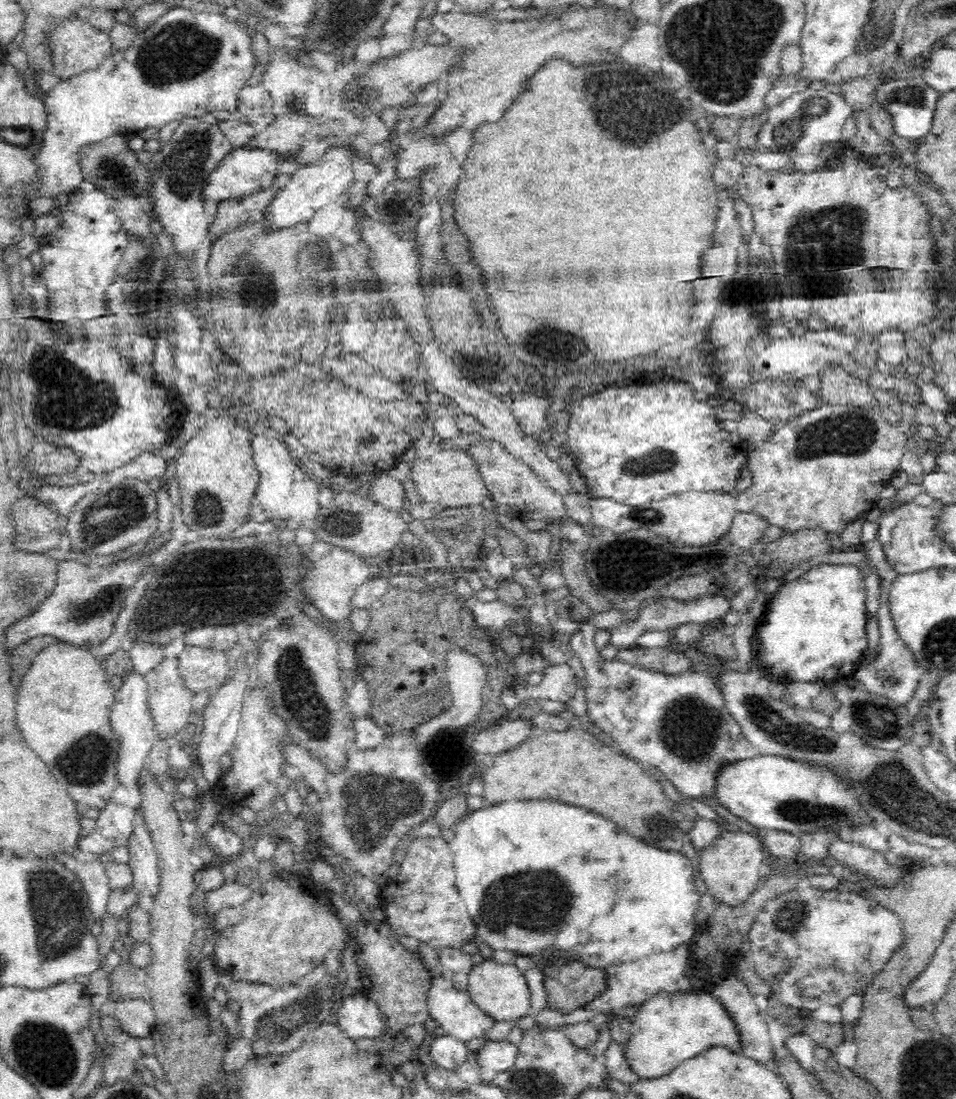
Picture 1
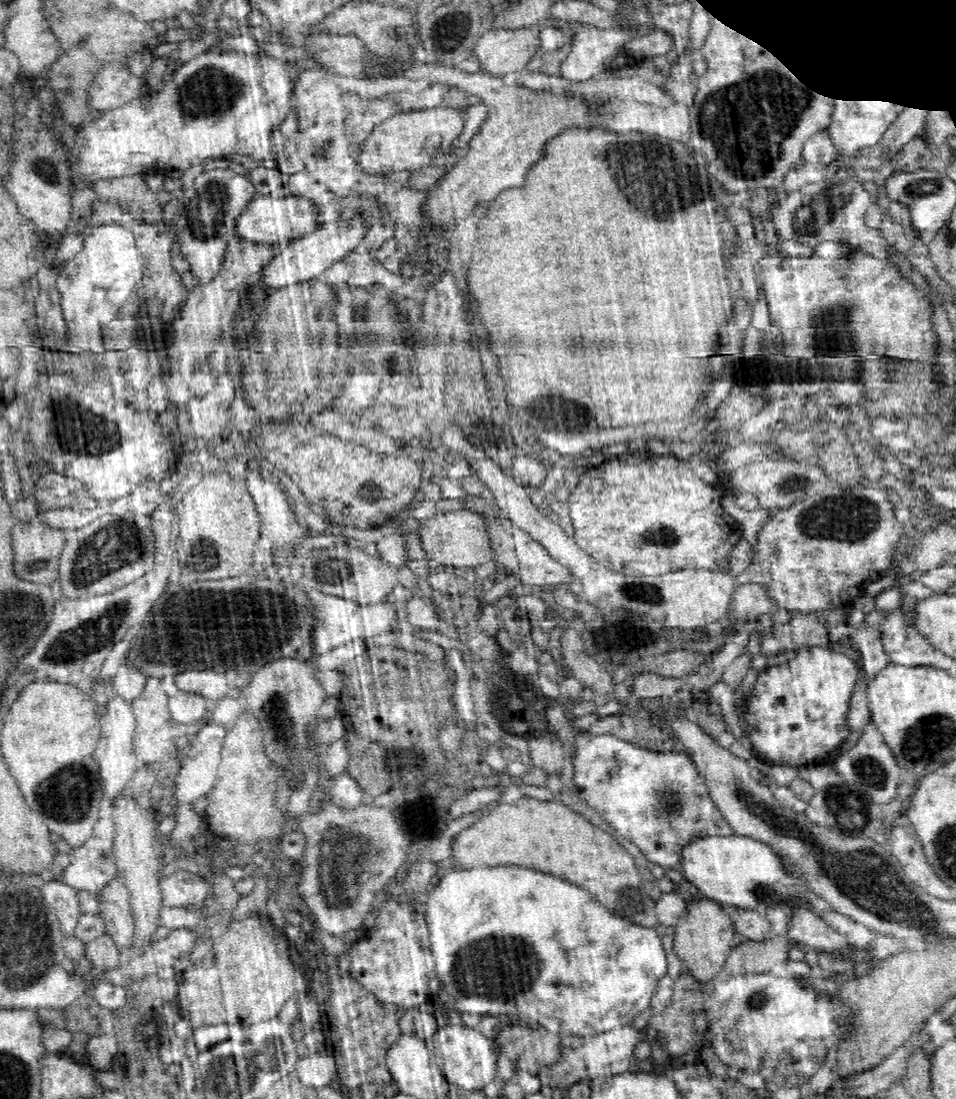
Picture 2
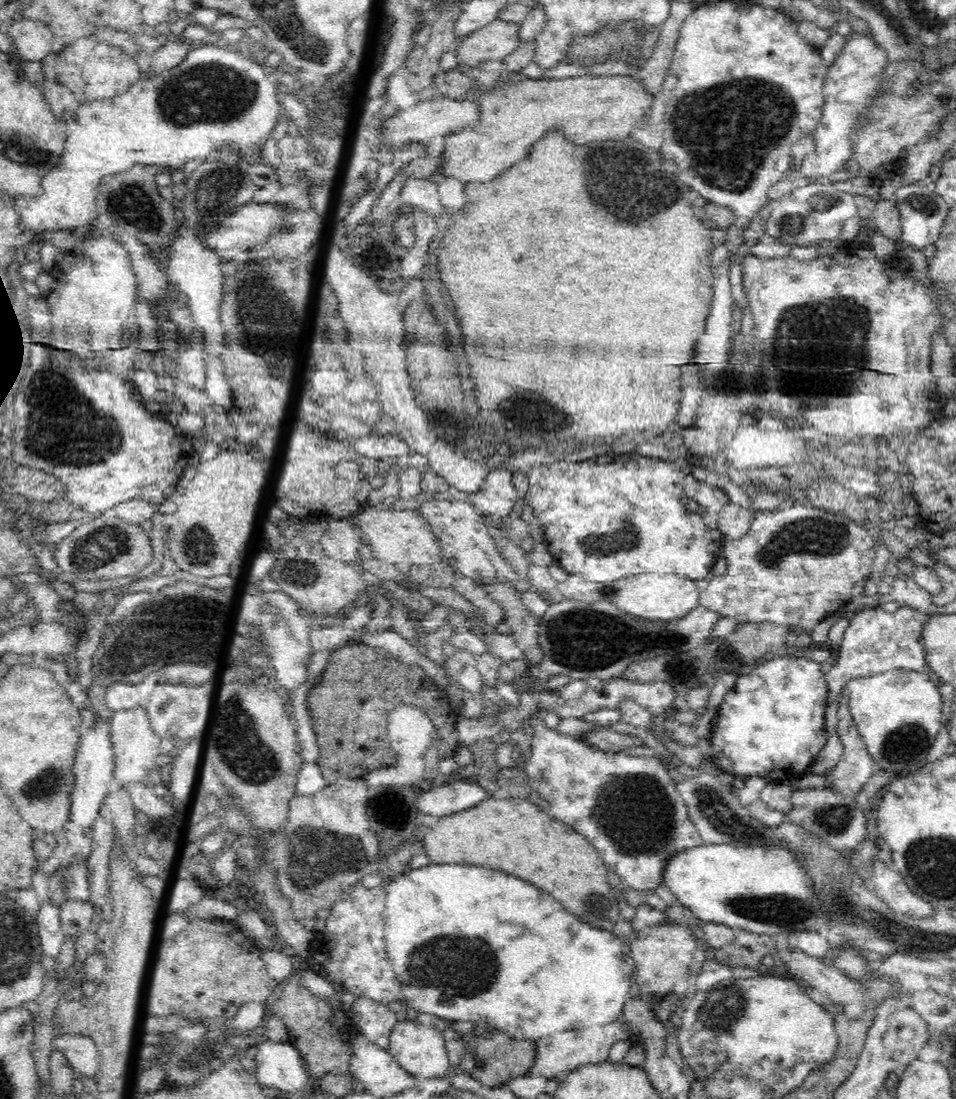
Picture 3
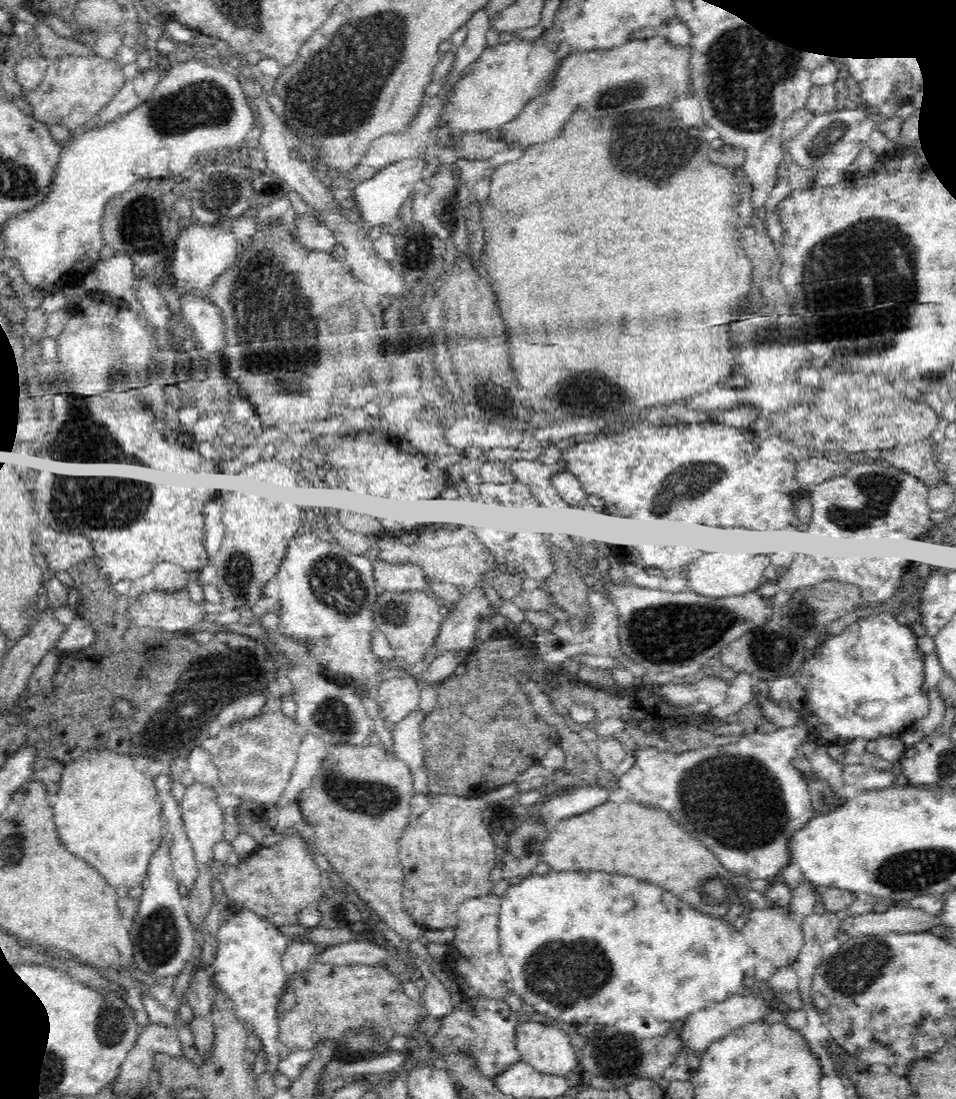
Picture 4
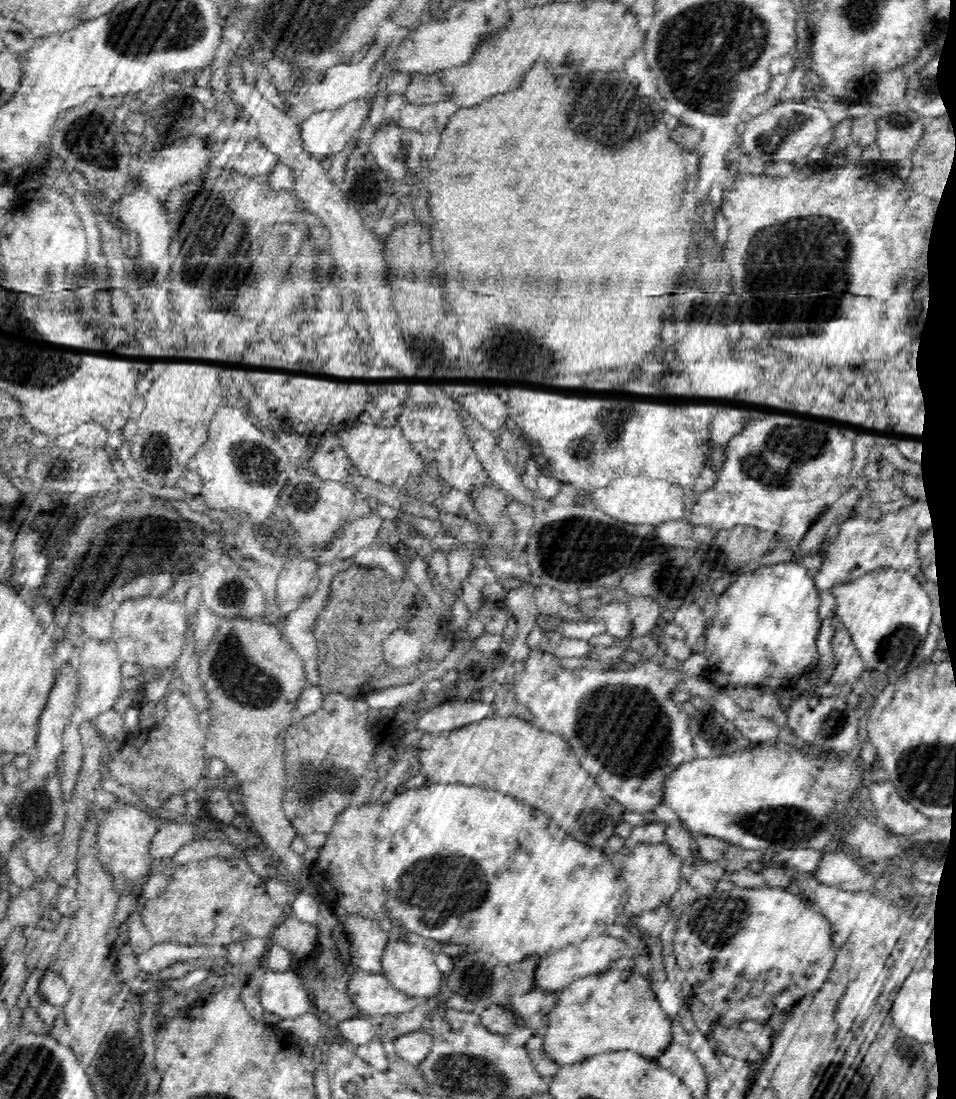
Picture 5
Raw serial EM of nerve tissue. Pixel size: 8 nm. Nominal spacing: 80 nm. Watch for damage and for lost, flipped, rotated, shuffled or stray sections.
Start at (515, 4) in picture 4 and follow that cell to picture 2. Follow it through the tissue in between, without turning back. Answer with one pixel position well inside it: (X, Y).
(503, 51)

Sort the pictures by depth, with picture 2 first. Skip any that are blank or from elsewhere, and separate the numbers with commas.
2, 1, 3, 5, 4

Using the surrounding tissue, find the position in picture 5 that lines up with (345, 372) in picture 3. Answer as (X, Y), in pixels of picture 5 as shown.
(337, 311)

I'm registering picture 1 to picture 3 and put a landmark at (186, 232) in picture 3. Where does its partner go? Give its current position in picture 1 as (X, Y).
(167, 192)

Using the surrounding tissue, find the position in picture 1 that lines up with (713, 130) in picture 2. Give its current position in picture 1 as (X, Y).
(684, 53)

